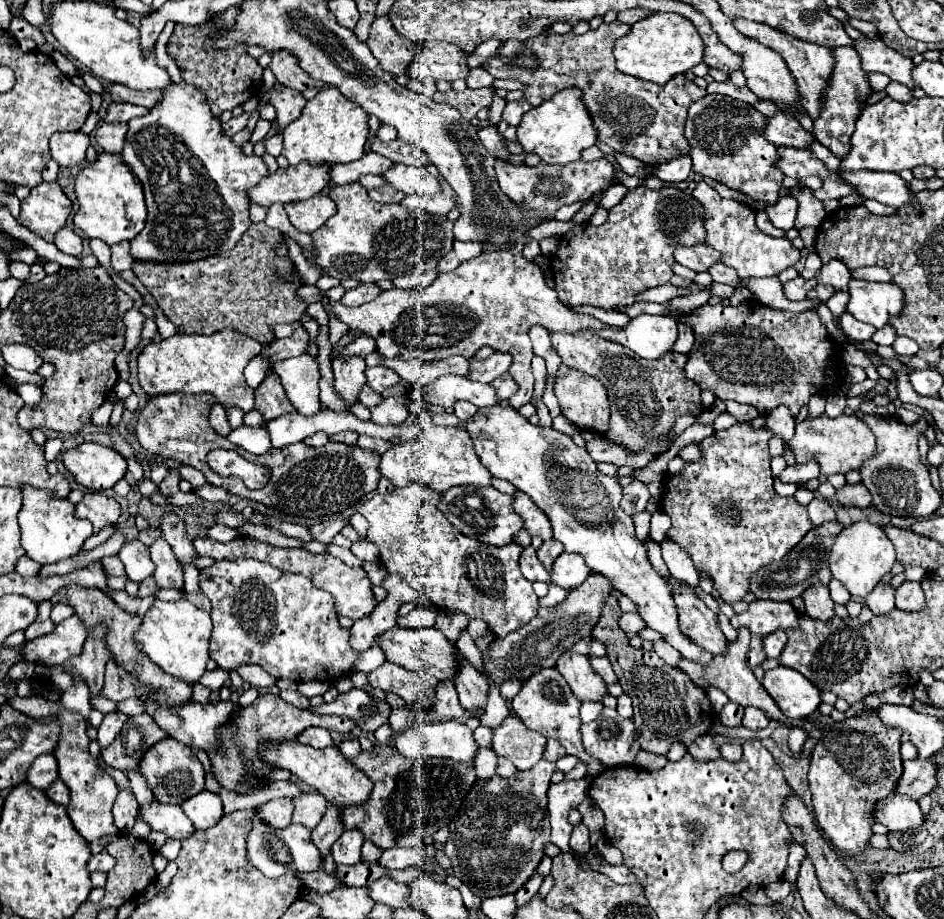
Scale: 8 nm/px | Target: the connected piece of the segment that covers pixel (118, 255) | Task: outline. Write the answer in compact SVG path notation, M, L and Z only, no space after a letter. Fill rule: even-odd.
M120 242L110 248L112 250L112 268L114 270L128 270L132 266L132 256L130 256L130 242Z

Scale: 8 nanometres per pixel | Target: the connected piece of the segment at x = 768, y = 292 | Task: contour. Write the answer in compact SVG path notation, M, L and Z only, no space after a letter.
M740 278L740 282L744 284L744 288L748 288L752 292L752 296L762 302L764 306L776 308L776 310L790 310L790 312L804 312L804 310L812 310L816 306L820 306L822 302L818 300L802 300L802 302L790 302L784 294L782 294L782 284L778 282L778 278Z

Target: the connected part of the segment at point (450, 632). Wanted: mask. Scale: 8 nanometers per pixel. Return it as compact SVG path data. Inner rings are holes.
M438 612L438 620L436 620L434 628L440 630L442 634L446 634L450 640L454 638L454 642L456 642L468 622L470 620L466 616L454 616L454 612Z

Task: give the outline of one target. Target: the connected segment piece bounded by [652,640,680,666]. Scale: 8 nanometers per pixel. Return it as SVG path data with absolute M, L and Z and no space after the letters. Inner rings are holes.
M656 640L652 642L652 650L670 666L676 666L676 662L680 660L680 652L676 652L670 644L666 644L664 640Z

